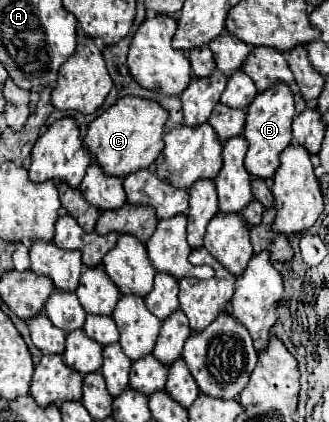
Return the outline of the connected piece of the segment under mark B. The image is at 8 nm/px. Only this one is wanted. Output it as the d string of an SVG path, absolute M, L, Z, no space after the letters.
M274 82L268 90L260 92L252 104L248 106L248 118L244 128L244 138L248 140L248 152L246 152L246 170L256 178L270 178L278 164L280 164L280 152L292 142L292 120L294 120L294 94L286 82Z

